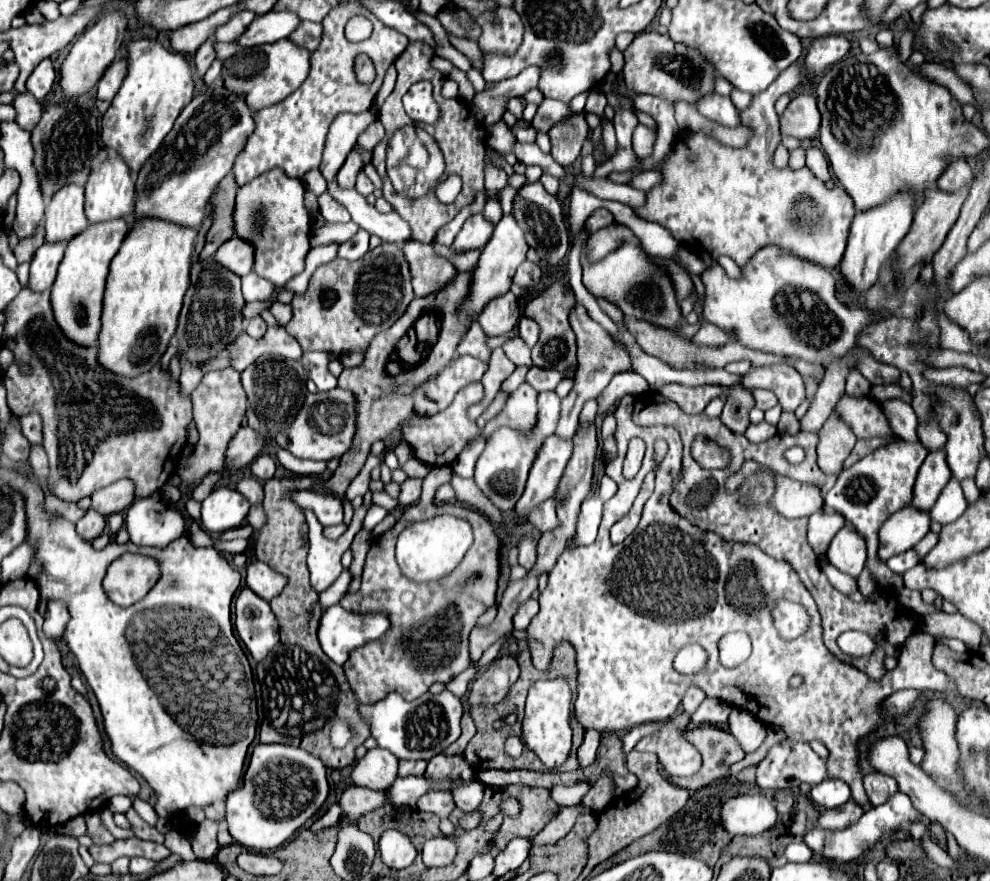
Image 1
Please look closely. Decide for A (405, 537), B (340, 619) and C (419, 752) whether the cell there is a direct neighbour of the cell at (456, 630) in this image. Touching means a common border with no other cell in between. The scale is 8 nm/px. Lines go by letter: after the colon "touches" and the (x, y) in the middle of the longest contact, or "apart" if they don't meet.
A: touches (427, 520)
B: touches (371, 641)
C: touches (396, 693)

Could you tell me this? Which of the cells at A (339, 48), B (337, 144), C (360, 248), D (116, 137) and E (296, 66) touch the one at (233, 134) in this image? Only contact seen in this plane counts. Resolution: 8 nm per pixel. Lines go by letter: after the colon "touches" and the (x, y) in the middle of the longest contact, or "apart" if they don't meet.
A: touches (246, 142)
B: apart
C: apart
D: touches (166, 134)
E: touches (238, 93)

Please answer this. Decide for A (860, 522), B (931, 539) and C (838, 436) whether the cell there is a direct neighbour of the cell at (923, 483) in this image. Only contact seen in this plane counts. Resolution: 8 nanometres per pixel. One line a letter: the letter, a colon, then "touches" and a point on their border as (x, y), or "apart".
A: touches (916, 477)
B: apart
C: apart

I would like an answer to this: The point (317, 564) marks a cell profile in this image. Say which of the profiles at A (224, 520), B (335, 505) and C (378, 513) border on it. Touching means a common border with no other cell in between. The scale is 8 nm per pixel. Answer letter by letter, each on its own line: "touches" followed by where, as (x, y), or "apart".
A: apart
B: touches (315, 515)
C: touches (364, 518)

